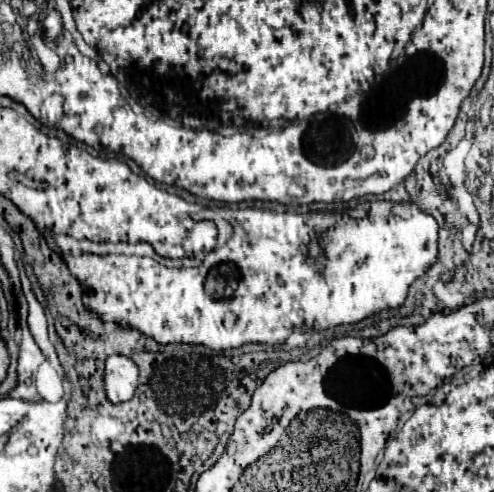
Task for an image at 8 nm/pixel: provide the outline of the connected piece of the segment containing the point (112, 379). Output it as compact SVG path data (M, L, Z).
M122 354L108 356L104 386L112 402L130 400L138 386L138 366L134 364L134 360Z

